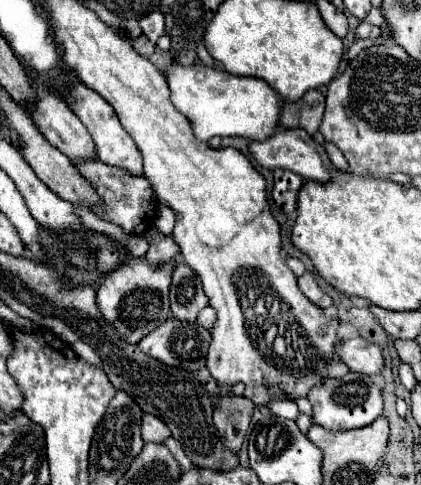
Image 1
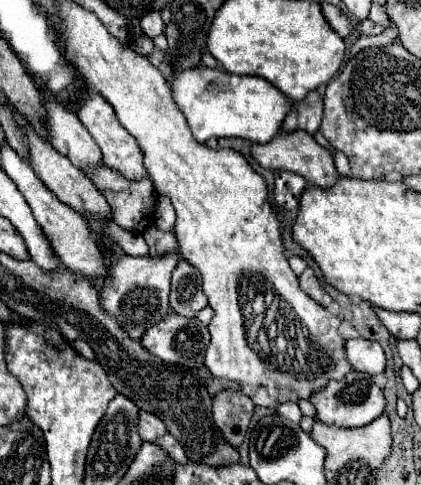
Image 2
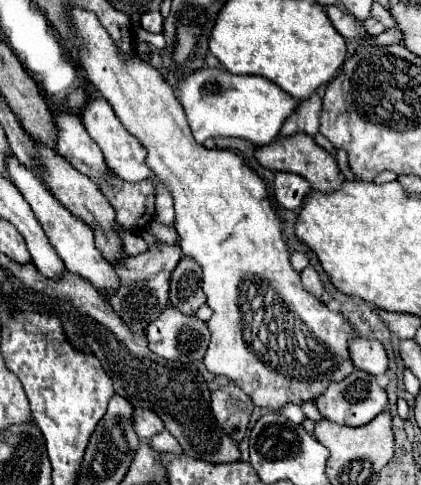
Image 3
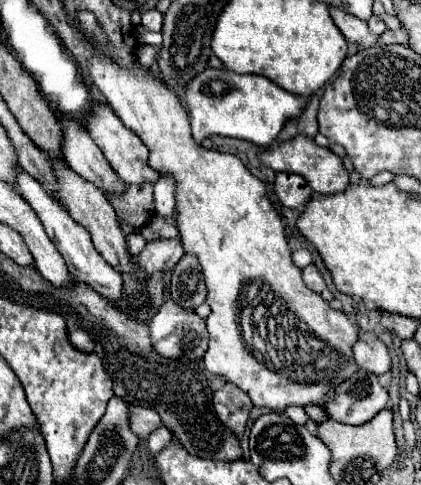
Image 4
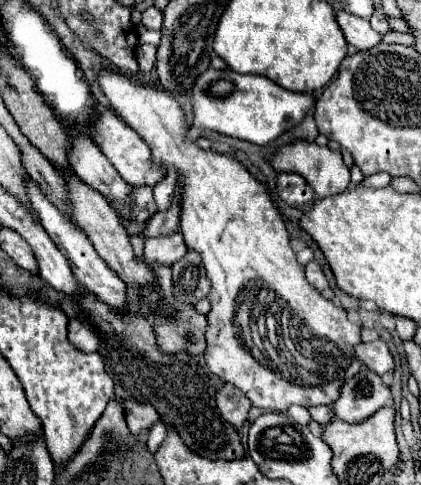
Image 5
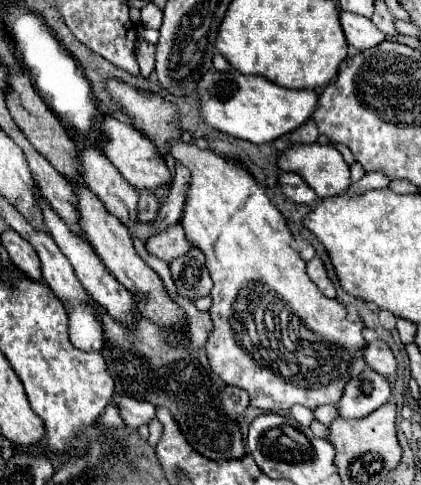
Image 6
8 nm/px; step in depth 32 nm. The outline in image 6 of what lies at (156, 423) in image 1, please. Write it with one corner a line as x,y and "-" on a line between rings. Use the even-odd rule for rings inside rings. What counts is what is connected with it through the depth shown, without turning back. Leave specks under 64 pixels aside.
114,394
112,402
116,404
122,420
130,428
140,428
140,426
148,424
154,418
154,406
146,400
136,400
136,398
130,398
130,396

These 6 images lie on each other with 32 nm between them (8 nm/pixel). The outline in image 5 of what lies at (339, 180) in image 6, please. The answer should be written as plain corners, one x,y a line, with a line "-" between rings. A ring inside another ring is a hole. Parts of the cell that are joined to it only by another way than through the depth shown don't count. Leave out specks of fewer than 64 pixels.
296,140
290,146
280,148
272,158
270,158
272,166
280,172
294,172
300,174
316,192
318,198
326,198
326,196
334,196
340,194
348,188
350,184
350,170
346,168
346,164
342,162
342,154
336,150
330,150
328,146
318,146
316,142
308,144
304,140

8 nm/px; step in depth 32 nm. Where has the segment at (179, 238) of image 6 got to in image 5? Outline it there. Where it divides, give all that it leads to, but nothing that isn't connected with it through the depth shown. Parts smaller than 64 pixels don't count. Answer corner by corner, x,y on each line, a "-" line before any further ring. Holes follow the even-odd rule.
180,230
168,234
168,236
156,236
146,238
146,260
156,260
160,264
172,266
178,258
182,258
188,252
188,246
184,242
184,236

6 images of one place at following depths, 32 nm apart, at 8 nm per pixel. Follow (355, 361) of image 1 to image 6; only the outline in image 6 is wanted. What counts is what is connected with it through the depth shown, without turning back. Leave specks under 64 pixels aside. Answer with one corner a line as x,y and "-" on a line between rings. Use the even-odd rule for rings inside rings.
382,340
370,342
368,348
364,350
364,358
366,358
368,366
374,368
376,372
380,372
382,376
396,376
396,372
398,372
398,364
396,364
394,352

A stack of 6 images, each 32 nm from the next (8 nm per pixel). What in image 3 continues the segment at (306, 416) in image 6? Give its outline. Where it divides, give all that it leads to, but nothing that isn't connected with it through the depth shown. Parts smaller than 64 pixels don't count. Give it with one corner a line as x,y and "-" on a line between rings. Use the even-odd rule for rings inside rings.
286,404
282,410
280,410
284,416
288,416
288,420
292,420
294,424
302,424
306,420
302,408
298,404

